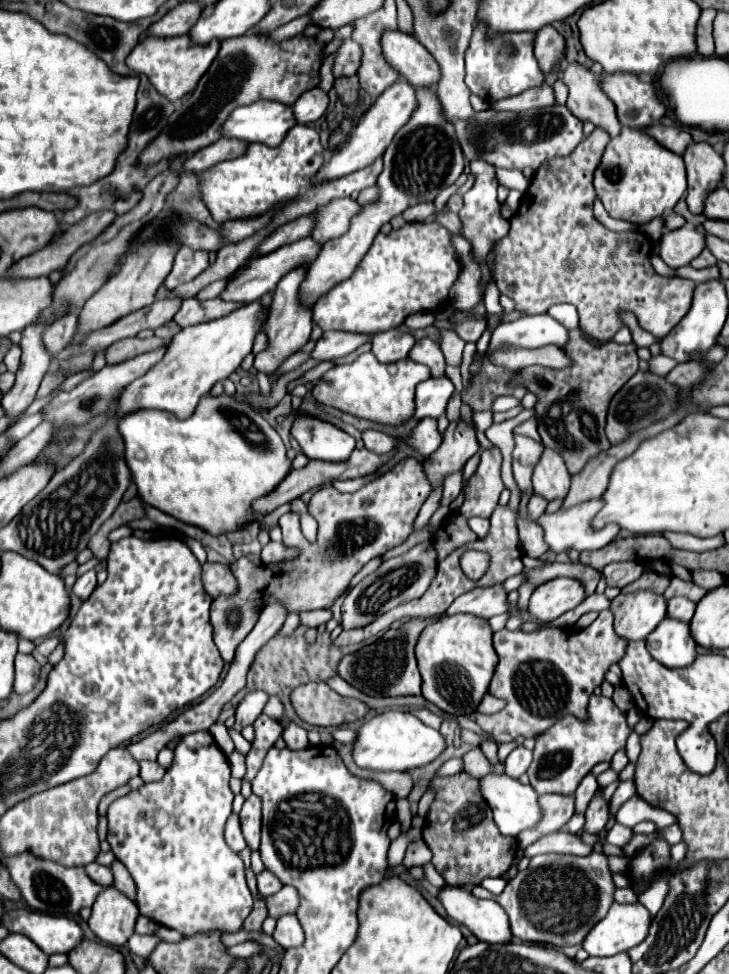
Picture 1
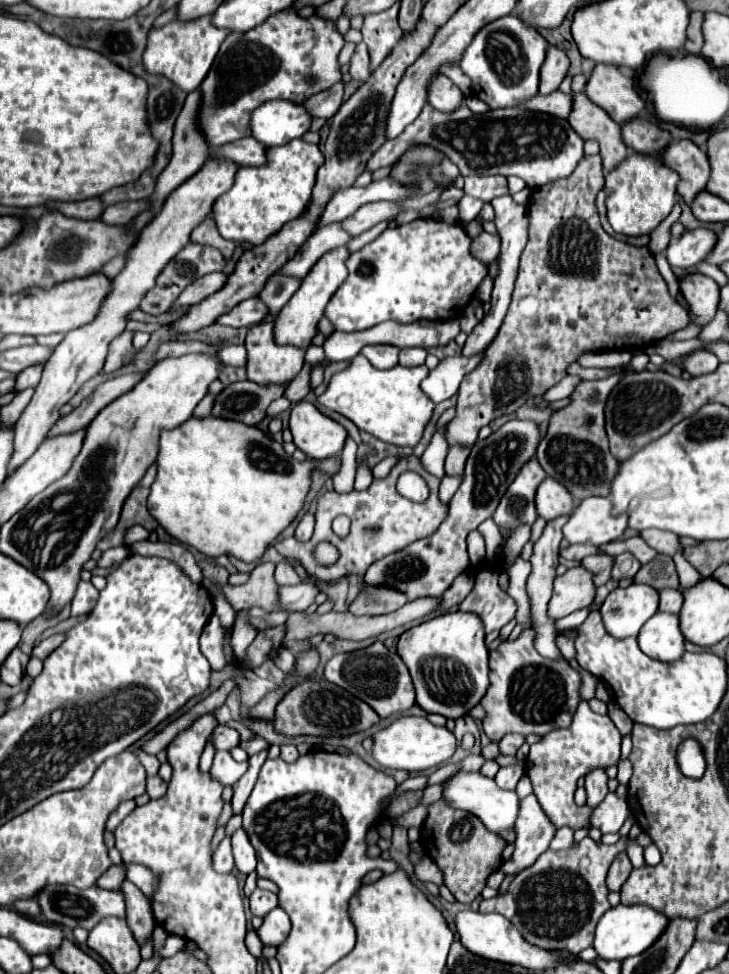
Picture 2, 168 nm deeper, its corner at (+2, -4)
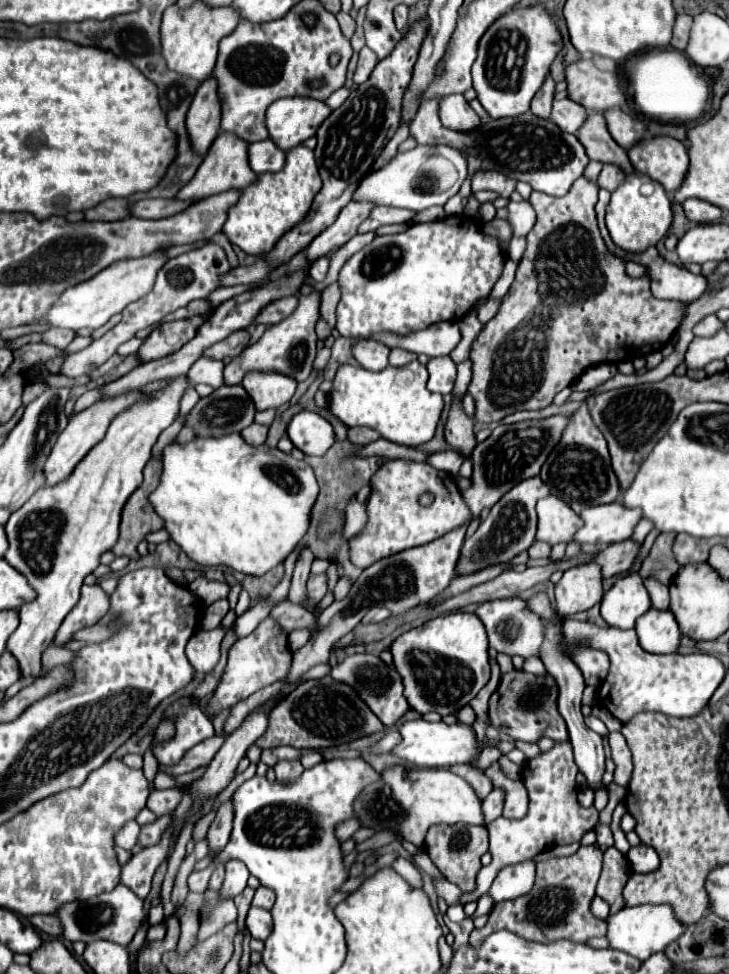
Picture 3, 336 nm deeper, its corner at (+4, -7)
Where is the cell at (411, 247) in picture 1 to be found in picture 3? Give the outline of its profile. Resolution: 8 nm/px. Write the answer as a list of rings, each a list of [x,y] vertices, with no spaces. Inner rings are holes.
[[[452,215],[432,223],[410,225],[398,235],[374,237],[364,249],[352,255],[338,277],[342,299],[336,309],[336,329],[344,337],[372,337],[380,331],[408,335],[438,321],[460,321],[476,305],[476,301],[490,297],[494,283],[500,279],[506,255],[498,237],[486,235],[482,223],[468,215]]]

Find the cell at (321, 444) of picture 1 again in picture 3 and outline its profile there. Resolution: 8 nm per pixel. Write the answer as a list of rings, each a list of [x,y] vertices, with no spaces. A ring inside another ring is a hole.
[[[300,411],[288,423],[288,437],[304,455],[324,455],[334,443],[332,425],[314,411]]]

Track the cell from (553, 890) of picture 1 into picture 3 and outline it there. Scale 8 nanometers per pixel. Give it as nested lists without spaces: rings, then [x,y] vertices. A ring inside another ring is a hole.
[[[596,845],[580,847],[574,855],[554,857],[548,861],[540,861],[536,865],[536,883],[532,891],[514,901],[496,903],[486,927],[474,929],[470,935],[470,943],[484,943],[484,939],[494,933],[508,929],[528,941],[550,943],[556,939],[570,939],[576,943],[586,943],[592,937],[606,935],[606,921],[596,919],[590,913],[590,901],[596,893],[596,883],[602,869],[602,851]]]

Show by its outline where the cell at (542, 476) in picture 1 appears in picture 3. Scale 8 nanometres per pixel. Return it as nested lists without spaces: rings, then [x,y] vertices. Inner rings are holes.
[[[548,495],[538,501],[538,533],[536,539],[548,545],[572,543],[574,533],[584,525],[582,519],[558,497]]]

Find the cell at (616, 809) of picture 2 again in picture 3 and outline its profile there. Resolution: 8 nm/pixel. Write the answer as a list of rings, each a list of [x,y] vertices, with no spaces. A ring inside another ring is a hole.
[[[597,824],[595,826],[596,833],[598,833],[598,845],[606,845],[606,847],[611,847],[614,845],[614,839],[612,831],[609,825]]]

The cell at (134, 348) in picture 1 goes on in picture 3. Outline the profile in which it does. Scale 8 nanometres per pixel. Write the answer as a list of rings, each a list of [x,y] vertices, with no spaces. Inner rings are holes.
[[[236,331],[236,333],[232,333],[230,337],[226,337],[224,341],[208,347],[208,349],[204,351],[204,355],[206,355],[206,357],[214,357],[214,359],[238,357],[238,355],[244,351],[244,347],[248,345],[248,341],[250,341],[250,333],[248,333],[248,331]]]

